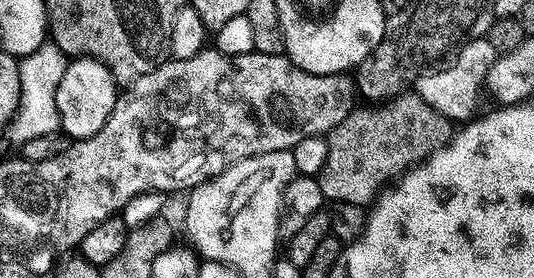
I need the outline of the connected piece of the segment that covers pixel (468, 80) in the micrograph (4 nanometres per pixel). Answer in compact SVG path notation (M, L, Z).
M488 38L469 40L456 49L453 64L441 68L438 72L426 71L417 77L415 92L420 95L428 106L434 107L441 115L452 122L468 122L478 115L477 107L481 104L481 92L486 91L485 80L488 78L491 66L499 55Z

